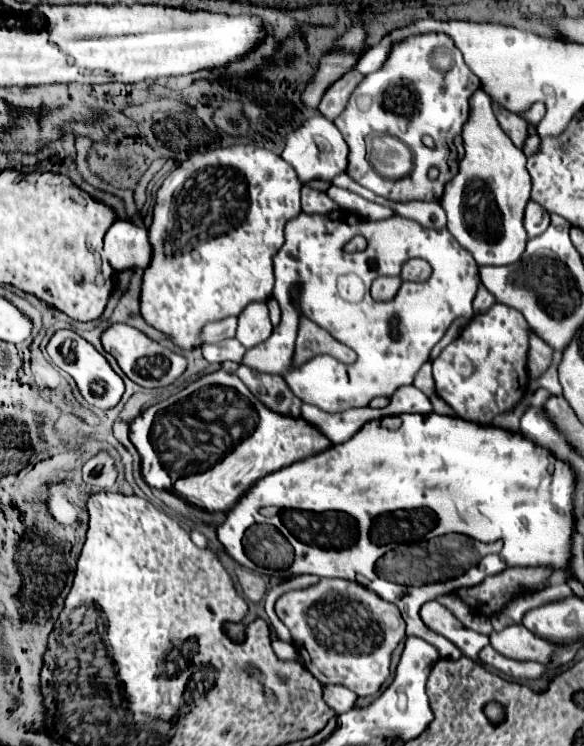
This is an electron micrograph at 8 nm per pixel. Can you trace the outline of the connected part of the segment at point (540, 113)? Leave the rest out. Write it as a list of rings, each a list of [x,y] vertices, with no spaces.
[[[533,103],[529,111],[523,113],[523,119],[529,123],[529,125],[537,125],[543,117],[545,117],[545,103]]]

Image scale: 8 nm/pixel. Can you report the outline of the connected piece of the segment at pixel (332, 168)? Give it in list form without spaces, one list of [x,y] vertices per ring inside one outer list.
[[[311,117],[303,127],[295,129],[291,135],[287,135],[287,145],[281,153],[281,157],[297,171],[299,179],[303,183],[311,179],[327,179],[331,181],[335,175],[345,173],[347,169],[347,143],[339,135],[339,129],[331,125],[325,117]]]

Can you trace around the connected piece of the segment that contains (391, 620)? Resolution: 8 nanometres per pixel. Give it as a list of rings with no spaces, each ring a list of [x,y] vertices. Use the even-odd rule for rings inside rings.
[[[321,579],[313,587],[289,591],[277,601],[275,611],[289,627],[309,673],[321,685],[343,685],[359,697],[381,689],[389,677],[391,653],[405,637],[405,621],[393,603],[343,579]]]

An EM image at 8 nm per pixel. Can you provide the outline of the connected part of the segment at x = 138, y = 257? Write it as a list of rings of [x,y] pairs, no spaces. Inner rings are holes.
[[[115,221],[105,233],[105,255],[115,271],[147,267],[151,261],[147,231],[135,227],[131,221]]]

